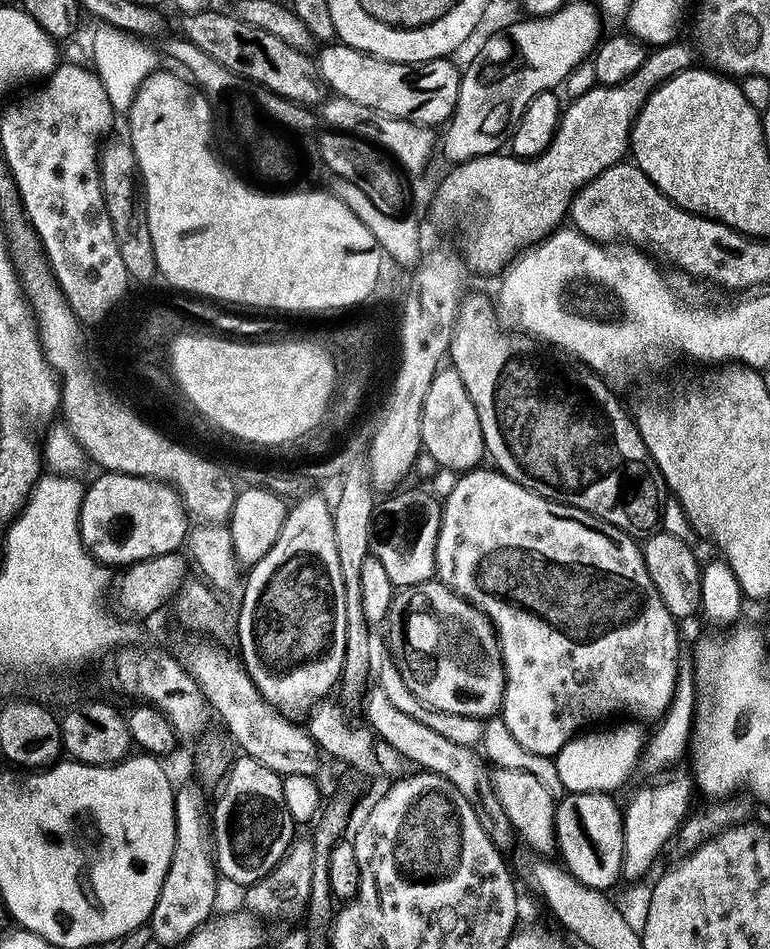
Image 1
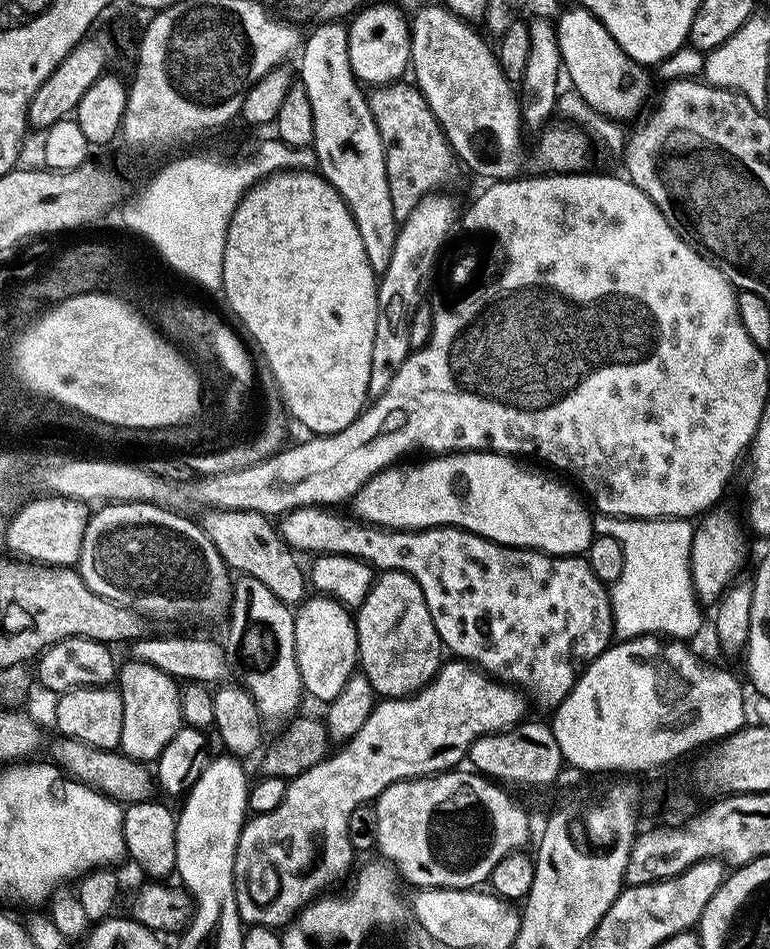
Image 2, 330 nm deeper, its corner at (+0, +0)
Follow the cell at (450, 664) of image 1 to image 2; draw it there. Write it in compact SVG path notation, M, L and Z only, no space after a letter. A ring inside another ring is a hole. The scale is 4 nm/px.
M384 570L379 573L373 579L372 589L370 594L366 594L366 598L362 602L360 608L355 609L354 621L357 628L357 650L359 652L359 667L362 669L362 673L372 684L372 688L376 694L379 694L384 698L395 698L398 696L406 696L411 693L417 692L424 685L430 683L435 678L436 673L440 671L442 667L442 659L440 660L440 652L442 653L442 645L440 642L440 635L438 630L434 626L434 622L430 618L430 610L426 606L426 598L422 594L422 586L418 586L418 582L414 578L410 578L404 572L398 572L395 570Z

